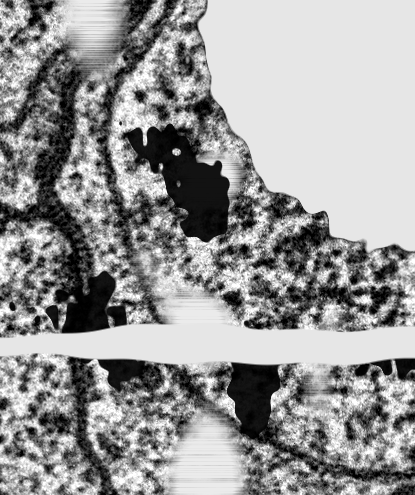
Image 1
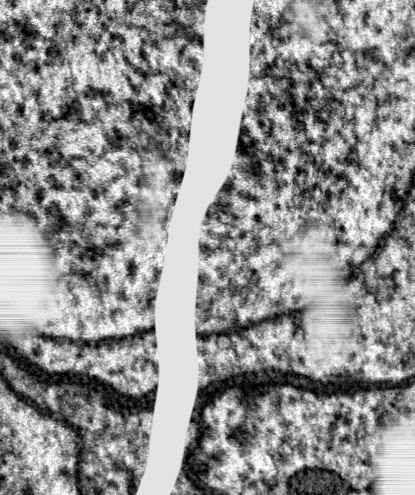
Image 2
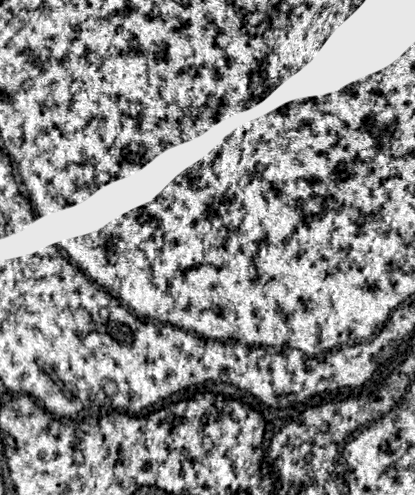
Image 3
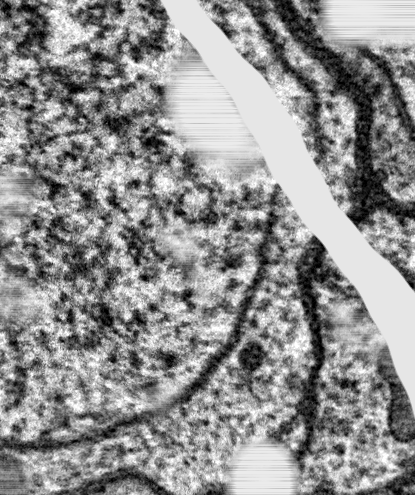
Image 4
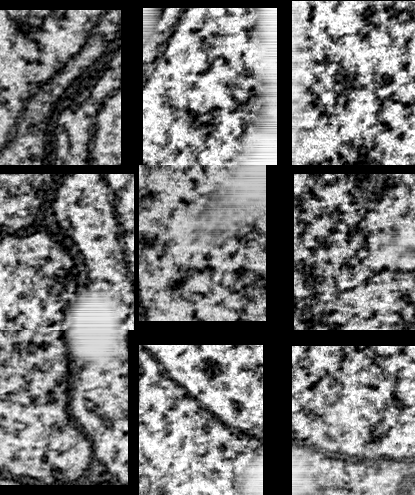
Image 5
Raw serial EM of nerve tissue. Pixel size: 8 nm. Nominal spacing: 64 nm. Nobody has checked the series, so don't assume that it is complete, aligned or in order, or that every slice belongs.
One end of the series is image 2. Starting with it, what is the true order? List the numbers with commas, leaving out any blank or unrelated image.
2, 1, 5, 3, 4

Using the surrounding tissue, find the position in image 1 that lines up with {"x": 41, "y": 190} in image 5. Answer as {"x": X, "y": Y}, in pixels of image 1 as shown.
{"x": 45, "y": 166}

